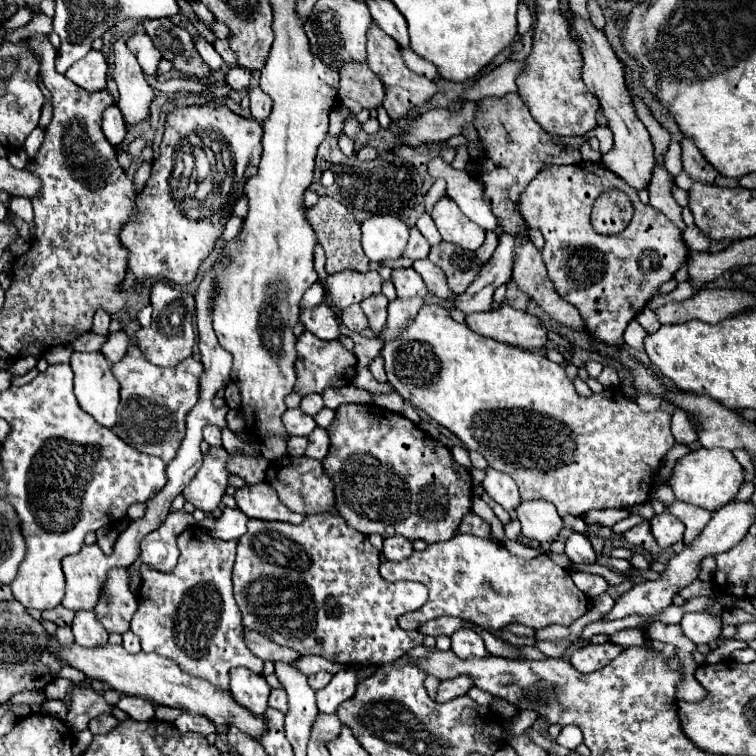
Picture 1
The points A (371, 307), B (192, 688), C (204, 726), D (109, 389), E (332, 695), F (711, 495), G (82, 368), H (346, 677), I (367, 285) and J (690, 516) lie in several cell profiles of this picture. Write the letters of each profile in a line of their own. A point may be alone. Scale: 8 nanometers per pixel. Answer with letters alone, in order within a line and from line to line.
A
B
C
D G
E H
F
I
J

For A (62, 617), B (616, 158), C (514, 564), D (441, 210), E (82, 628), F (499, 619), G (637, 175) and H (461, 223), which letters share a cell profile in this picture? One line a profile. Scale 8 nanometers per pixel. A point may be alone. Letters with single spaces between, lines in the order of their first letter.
A
B G
C F
D H
E

